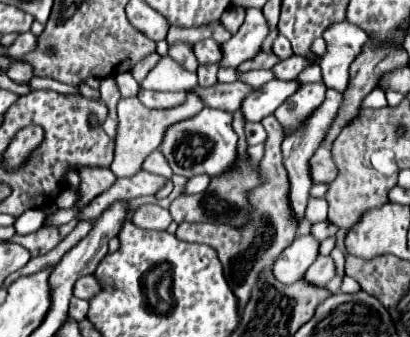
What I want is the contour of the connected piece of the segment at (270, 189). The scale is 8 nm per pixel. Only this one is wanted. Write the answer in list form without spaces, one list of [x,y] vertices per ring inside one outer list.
[[[275,116],[263,118],[261,124],[267,130],[265,156],[261,160],[261,172],[263,172],[265,184],[255,188],[255,192],[251,192],[253,214],[251,214],[249,224],[243,228],[231,228],[227,224],[189,224],[189,222],[183,222],[183,224],[179,224],[179,228],[175,232],[175,236],[179,240],[207,244],[207,246],[215,248],[215,252],[223,264],[227,282],[231,284],[231,290],[239,298],[241,312],[243,312],[243,308],[251,296],[251,288],[255,286],[259,272],[263,272],[263,268],[269,268],[277,260],[277,256],[283,252],[283,248],[287,248],[287,244],[291,244],[291,240],[295,238],[295,230],[297,230],[297,222],[291,220],[291,210],[287,208],[287,184],[289,184],[289,180],[287,180],[287,170],[283,168],[283,156],[281,156],[283,128],[281,128],[281,124],[277,124]]]

